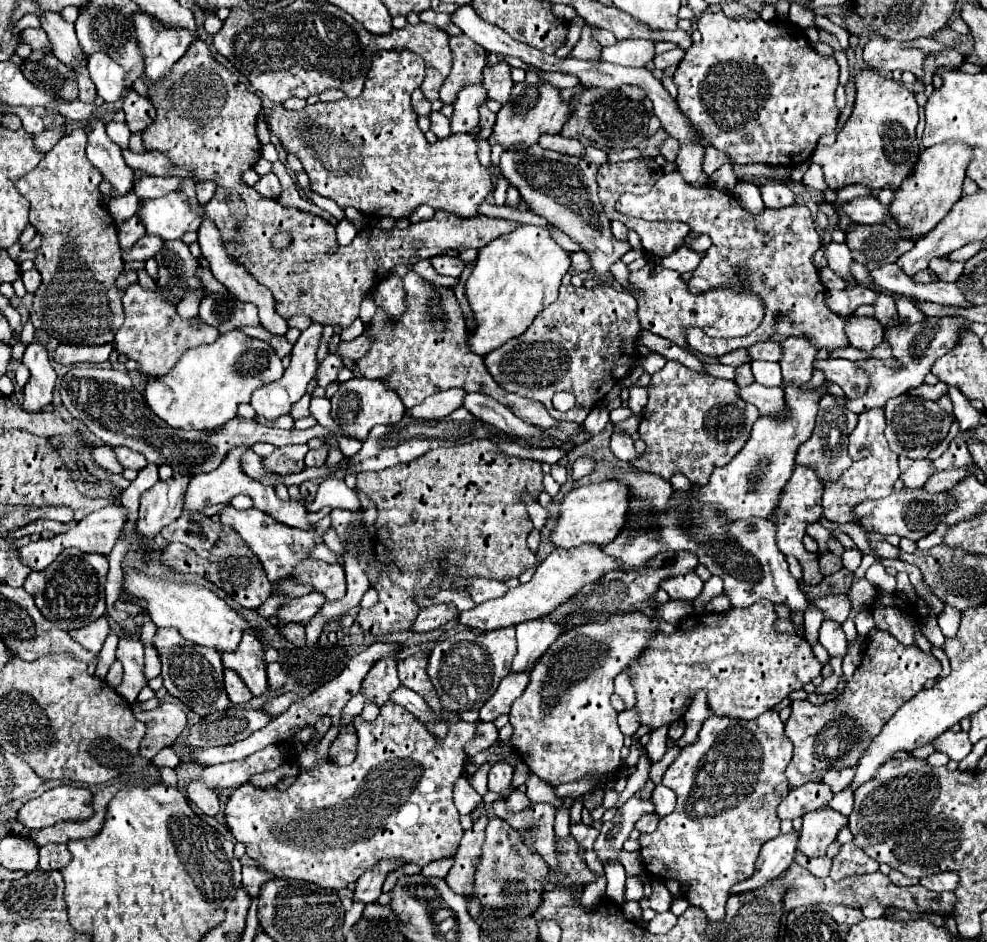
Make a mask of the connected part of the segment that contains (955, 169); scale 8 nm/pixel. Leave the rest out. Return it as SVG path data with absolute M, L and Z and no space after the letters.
M947 141L921 151L919 161L915 163L909 179L893 191L893 201L889 203L889 211L899 227L901 239L917 239L933 231L933 227L937 227L937 223L949 213L949 209L963 195L961 185L965 179L967 163L969 163L969 145L961 145L961 141L959 143Z

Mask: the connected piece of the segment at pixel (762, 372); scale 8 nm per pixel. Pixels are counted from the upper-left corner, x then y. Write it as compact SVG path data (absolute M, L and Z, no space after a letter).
M753 361L753 375L755 381L765 385L765 387L779 387L783 383L781 377L781 367L777 363L767 363L767 361Z

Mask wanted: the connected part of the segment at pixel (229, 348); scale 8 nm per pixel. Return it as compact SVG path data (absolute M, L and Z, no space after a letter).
M229 331L209 345L187 349L169 373L147 381L143 395L153 413L173 429L217 429L237 415L237 405L249 403L255 389L281 375L281 359L269 343Z

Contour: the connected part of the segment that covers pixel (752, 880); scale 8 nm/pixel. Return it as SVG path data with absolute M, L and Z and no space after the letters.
M789 833L789 835L779 835L773 841L767 841L761 847L761 853L757 857L755 863L755 873L747 879L741 881L737 885L733 885L729 889L729 895L735 893L747 893L747 891L755 891L759 887L763 887L767 881L779 877L791 863L793 863L793 855L795 855L795 845L797 845L797 833Z

